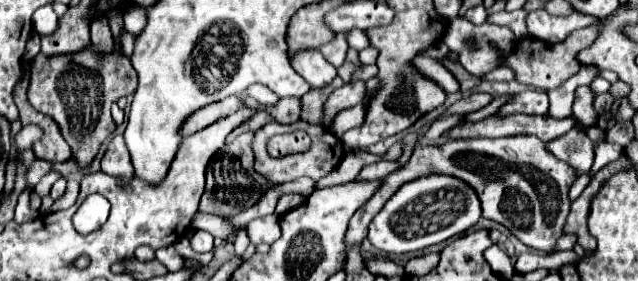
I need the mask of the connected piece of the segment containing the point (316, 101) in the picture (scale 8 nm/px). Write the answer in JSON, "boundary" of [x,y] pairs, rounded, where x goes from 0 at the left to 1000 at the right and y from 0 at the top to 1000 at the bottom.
{"boundary":[[[528,270],[519,299],[506,313],[487,313],[472,349],[470,420],[487,441],[506,441],[506,370],[527,313],[538,302],[539,288]]]}

